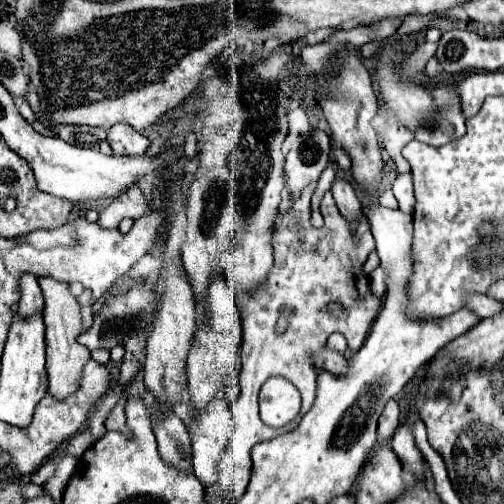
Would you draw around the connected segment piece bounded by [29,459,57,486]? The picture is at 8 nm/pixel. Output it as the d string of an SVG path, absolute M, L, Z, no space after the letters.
M49 459L49 461L45 461L33 475L31 475L31 479L29 479L29 483L37 486L43 486L53 475L55 475L55 465L57 465L57 461L55 459Z

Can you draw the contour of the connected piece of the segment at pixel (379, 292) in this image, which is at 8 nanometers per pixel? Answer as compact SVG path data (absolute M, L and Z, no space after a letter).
M377 267L371 275L371 291L375 297L383 297L385 295L385 271L381 267Z

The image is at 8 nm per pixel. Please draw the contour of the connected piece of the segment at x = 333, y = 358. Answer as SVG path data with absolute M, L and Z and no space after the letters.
M323 347L313 357L313 363L315 363L317 369L325 369L325 371L329 371L335 377L341 377L341 375L347 373L347 359L341 353L337 353L337 351L329 349L329 347Z

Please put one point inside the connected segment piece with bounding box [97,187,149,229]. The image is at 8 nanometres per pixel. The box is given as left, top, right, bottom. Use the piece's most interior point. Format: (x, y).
(131, 203)

